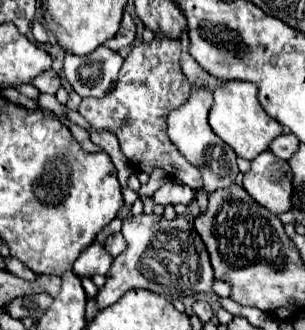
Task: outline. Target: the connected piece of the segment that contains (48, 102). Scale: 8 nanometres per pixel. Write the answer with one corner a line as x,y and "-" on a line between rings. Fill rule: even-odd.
39,94
39,98
37,98
37,104
41,106
41,108
47,108
47,110
51,110
51,112
55,112
57,116
63,116
65,114
65,108
63,108
63,104
55,98
55,96
49,96
49,94

